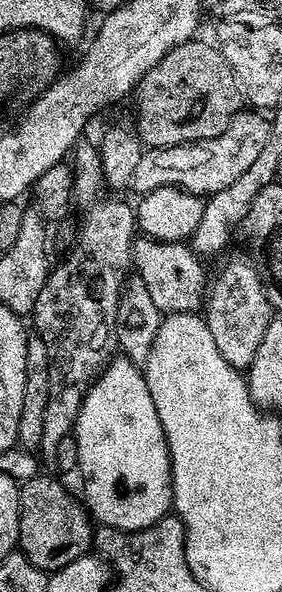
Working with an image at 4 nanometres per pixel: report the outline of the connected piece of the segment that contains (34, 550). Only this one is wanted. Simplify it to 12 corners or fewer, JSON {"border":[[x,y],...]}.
{"border":[[50,475],[21,484],[21,554],[53,573],[91,550],[95,524]]}

